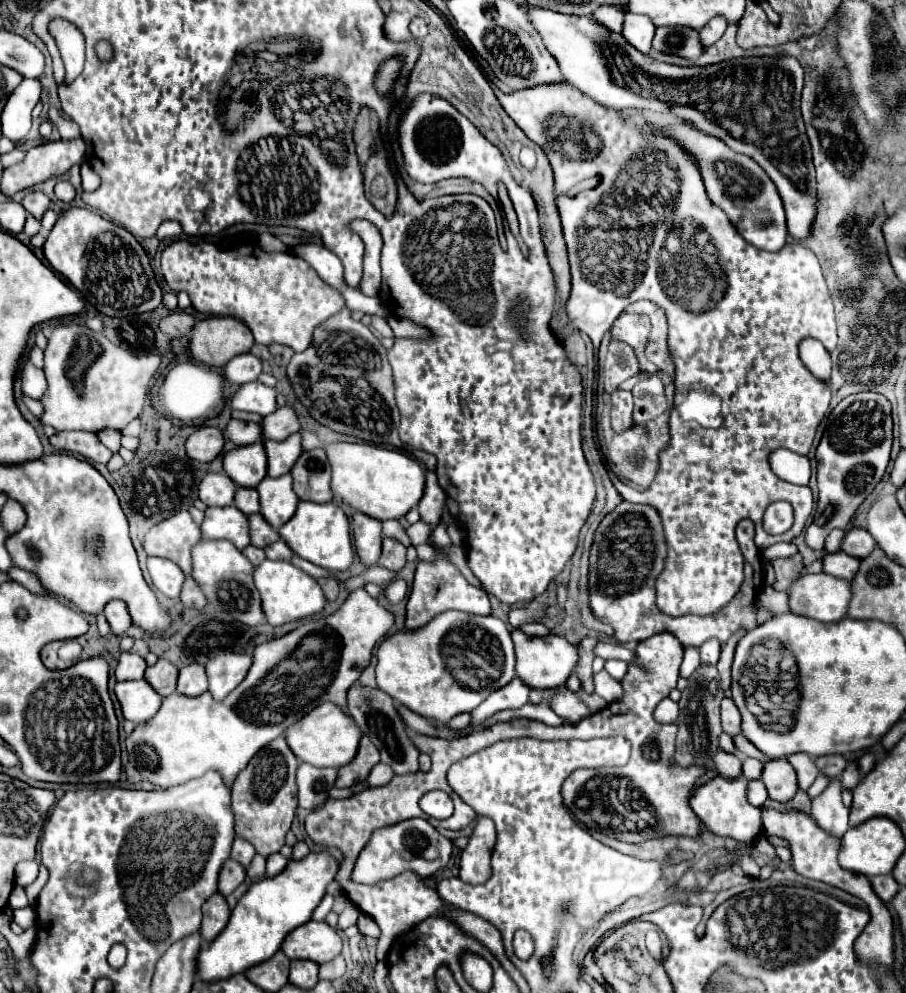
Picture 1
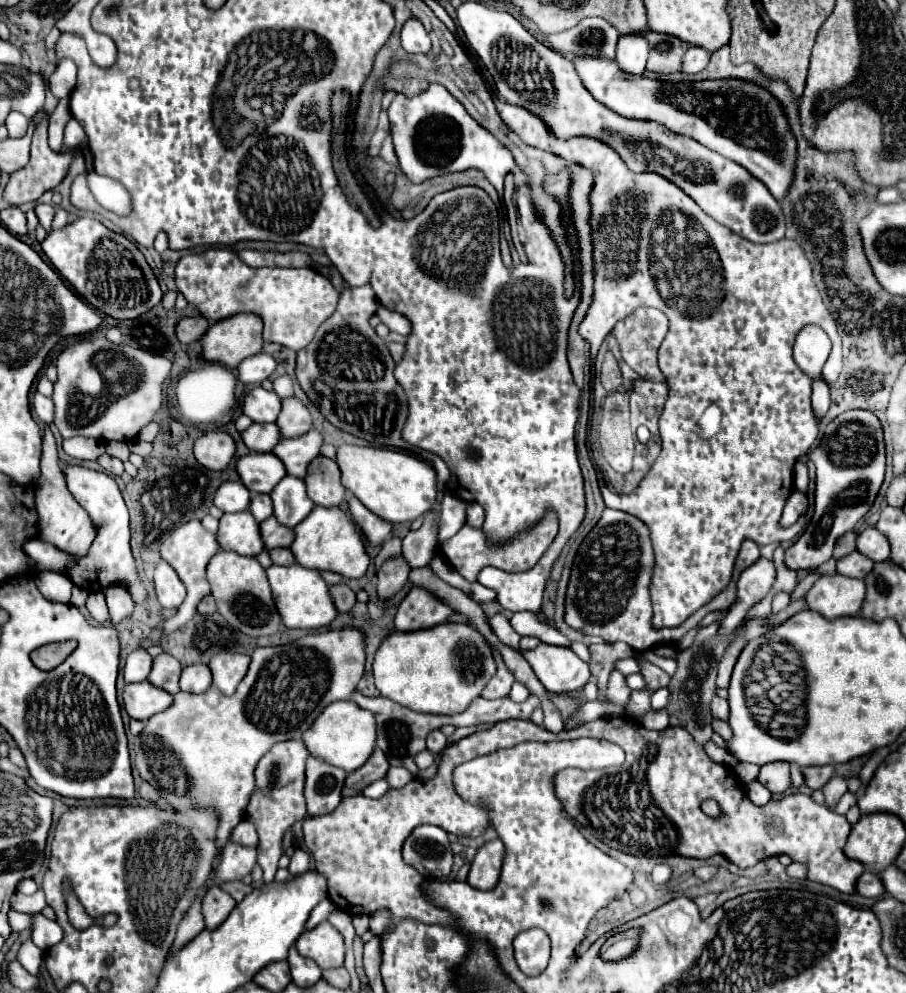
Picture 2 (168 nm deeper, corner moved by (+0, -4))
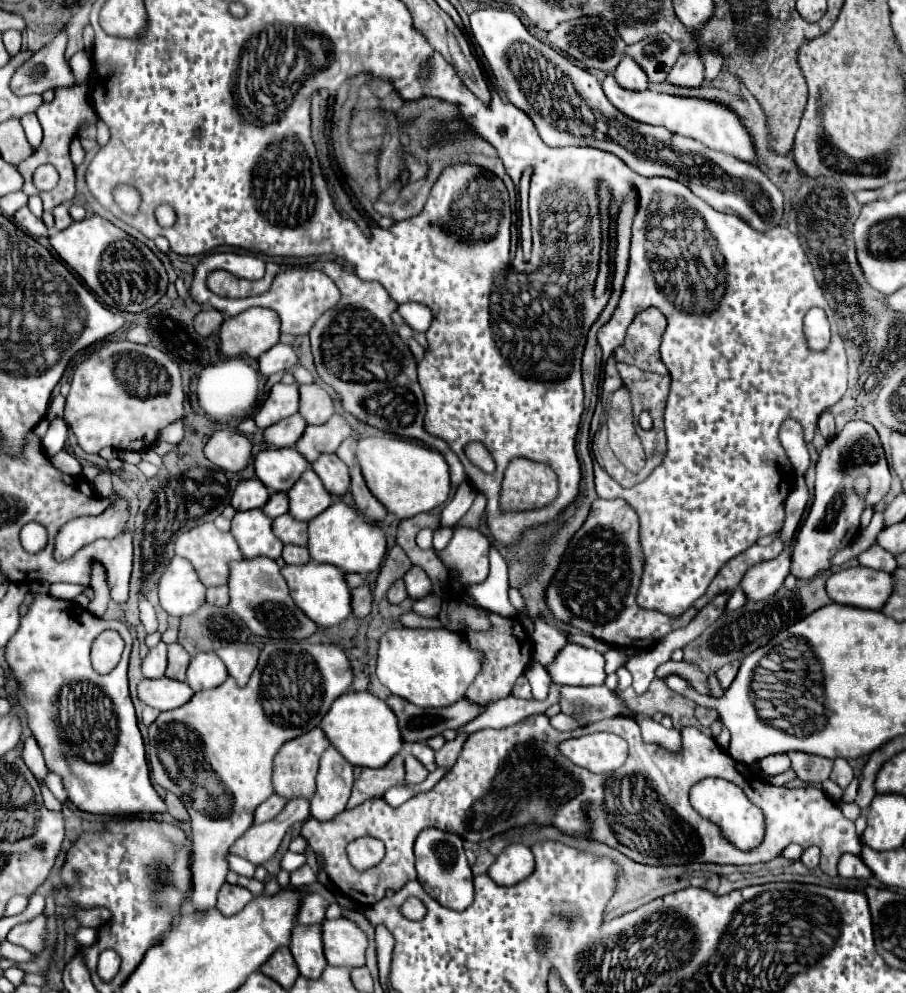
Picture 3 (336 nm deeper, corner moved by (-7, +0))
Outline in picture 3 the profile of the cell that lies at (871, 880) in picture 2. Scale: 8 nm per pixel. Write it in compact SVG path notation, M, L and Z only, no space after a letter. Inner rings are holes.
M844 853L838 861L838 873L842 877L858 877L858 879L868 879L872 873L870 869L862 863L860 857L854 857L852 853Z

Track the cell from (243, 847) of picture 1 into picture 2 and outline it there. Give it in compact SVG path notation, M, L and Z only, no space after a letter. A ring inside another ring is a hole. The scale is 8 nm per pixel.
M243 819L231 833L229 837L231 843L237 843L237 845L243 845L243 847L255 847L257 845L257 831L253 827L251 821Z

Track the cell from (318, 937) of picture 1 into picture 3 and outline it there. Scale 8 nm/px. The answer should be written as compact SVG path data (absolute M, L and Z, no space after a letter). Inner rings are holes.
M340 917L322 923L322 939L324 939L324 953L330 965L344 965L344 967L362 967L366 963L366 947L368 937L366 933L350 919Z

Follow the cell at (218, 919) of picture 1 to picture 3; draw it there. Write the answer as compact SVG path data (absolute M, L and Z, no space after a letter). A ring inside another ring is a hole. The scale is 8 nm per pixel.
M224 883L220 893L218 893L218 909L224 913L224 915L236 915L240 909L244 909L244 905L248 905L250 901L254 899L254 895L244 889L244 887L238 887L238 885L230 885L230 883Z

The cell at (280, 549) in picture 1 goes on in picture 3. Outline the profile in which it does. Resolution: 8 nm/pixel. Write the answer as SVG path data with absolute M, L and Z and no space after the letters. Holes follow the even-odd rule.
M284 545L282 559L290 565L302 565L310 561L310 553L306 547L296 547L296 545Z

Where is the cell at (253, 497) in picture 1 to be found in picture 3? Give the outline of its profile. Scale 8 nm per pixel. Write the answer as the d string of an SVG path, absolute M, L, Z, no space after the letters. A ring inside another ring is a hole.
M272 493L268 503L264 505L264 513L270 519L276 519L278 515L288 513L288 497L286 497L286 493Z

